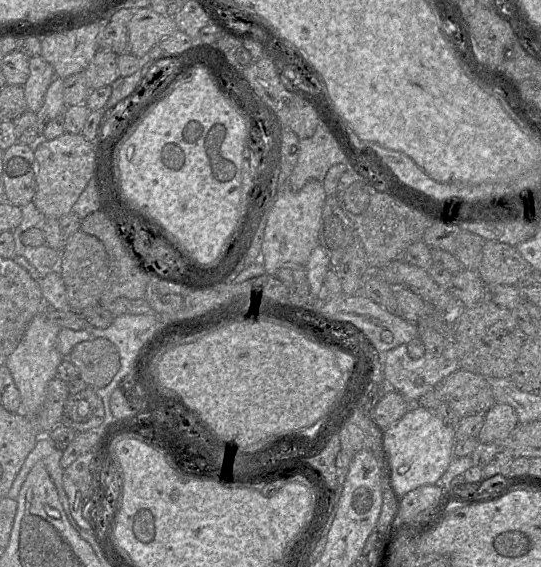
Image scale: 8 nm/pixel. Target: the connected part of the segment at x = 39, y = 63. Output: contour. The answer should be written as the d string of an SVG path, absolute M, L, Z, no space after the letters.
M41 55L29 59L29 77L23 85L27 110L37 113L44 102L48 87L55 78L53 66Z

